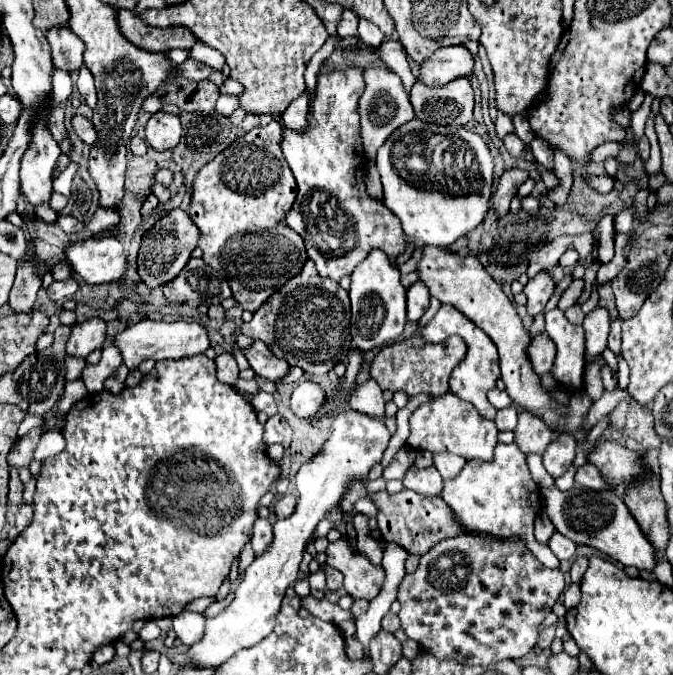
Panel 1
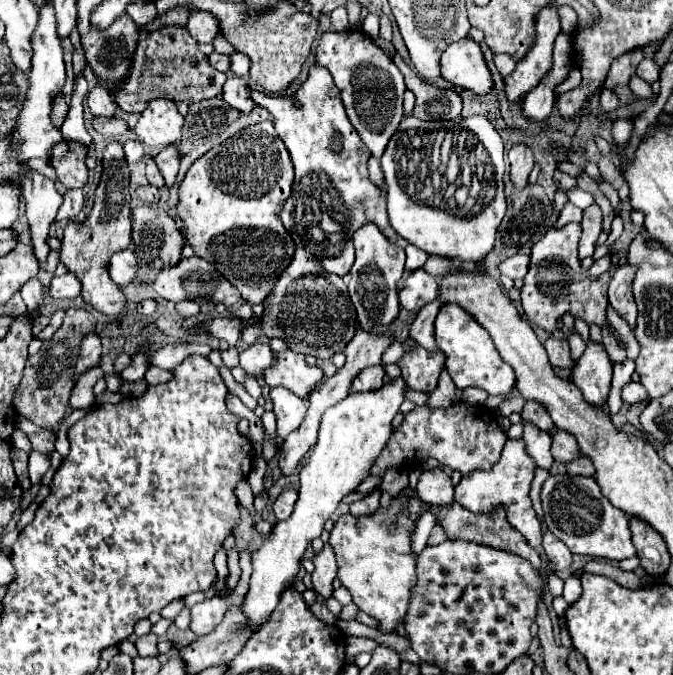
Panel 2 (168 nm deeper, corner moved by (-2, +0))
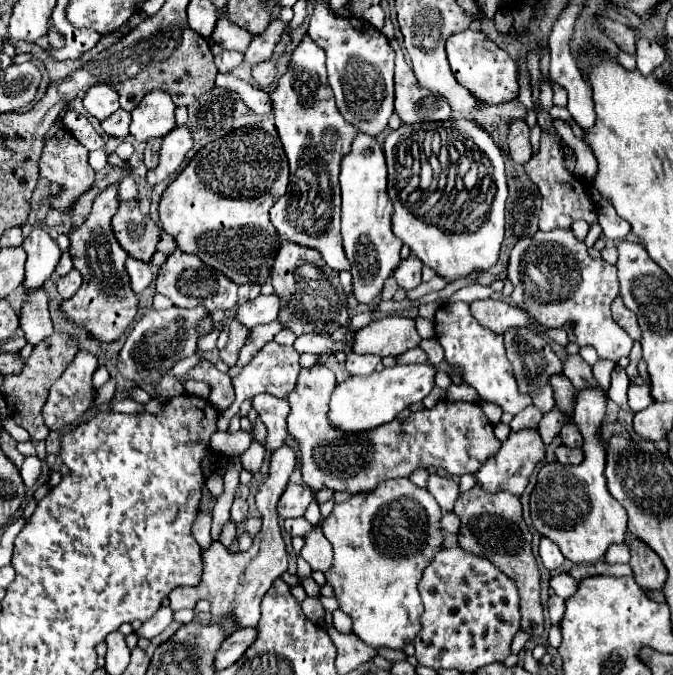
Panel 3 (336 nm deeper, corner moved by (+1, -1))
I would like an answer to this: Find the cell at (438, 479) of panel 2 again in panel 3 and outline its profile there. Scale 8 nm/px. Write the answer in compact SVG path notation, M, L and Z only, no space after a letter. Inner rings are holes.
M432 474L430 480L428 480L428 490L436 498L436 502L440 504L440 508L444 512L452 512L454 510L454 502L460 496L458 482L454 482L452 478L442 478L438 474Z

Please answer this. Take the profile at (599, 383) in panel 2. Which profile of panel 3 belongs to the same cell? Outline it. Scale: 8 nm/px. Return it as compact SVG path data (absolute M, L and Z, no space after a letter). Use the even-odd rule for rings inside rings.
M588 388L576 394L574 420L584 436L584 460L576 466L546 462L538 472L538 482L530 494L530 518L534 528L558 544L564 558L574 564L600 562L610 544L622 544L626 538L626 510L610 498L610 492L606 490L606 446L598 436L604 412L606 396L602 388Z

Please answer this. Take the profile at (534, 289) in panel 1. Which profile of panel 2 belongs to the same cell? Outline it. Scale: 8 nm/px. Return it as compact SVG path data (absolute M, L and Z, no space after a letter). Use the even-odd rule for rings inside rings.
M567 223L563 229L549 229L541 241L537 241L531 249L531 265L525 275L525 285L521 289L523 311L529 321L537 323L545 331L555 331L557 319L571 311L573 317L581 317L587 323L607 325L605 309L607 309L607 285L613 271L603 273L597 279L591 279L579 265L577 243L581 237L579 223Z

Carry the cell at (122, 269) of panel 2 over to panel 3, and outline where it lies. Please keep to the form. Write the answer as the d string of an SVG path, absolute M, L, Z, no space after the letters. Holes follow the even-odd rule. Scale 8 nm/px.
M128 258L128 262L126 262L126 270L128 270L130 282L132 282L132 290L134 290L136 294L142 294L142 292L154 282L152 266L146 264L146 262Z

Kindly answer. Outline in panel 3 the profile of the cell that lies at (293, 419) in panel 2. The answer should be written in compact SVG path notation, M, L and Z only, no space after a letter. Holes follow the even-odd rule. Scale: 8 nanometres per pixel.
M256 394L252 398L252 408L258 412L258 416L268 428L266 450L268 452L278 450L284 444L284 438L288 436L286 432L286 416L290 412L288 400L274 398L270 394Z

